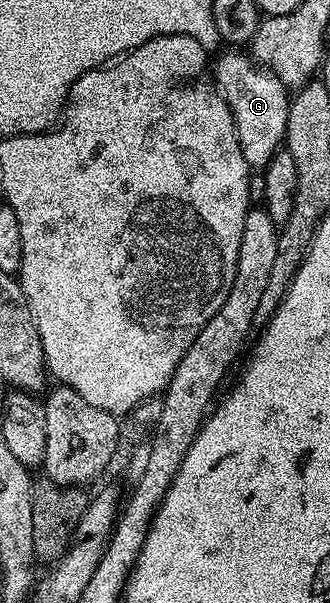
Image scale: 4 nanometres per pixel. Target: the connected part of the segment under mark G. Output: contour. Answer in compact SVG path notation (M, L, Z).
M239 48L228 51L228 54L221 55L216 62L214 59L214 85L231 110L237 140L241 144L241 156L245 156L248 167L266 168L287 137L289 90L276 74L256 62L250 53Z

